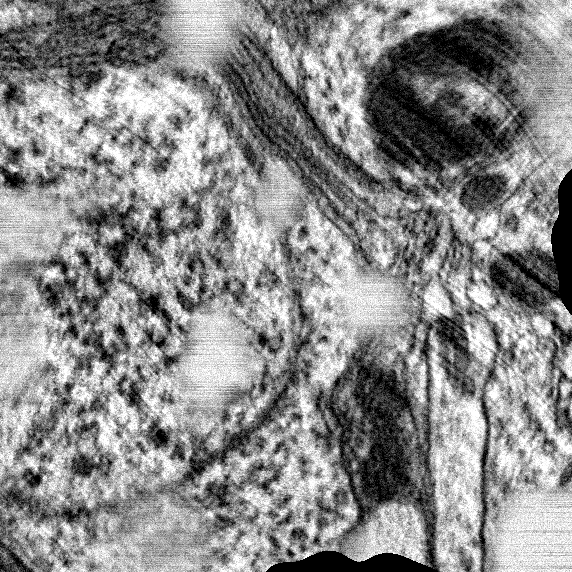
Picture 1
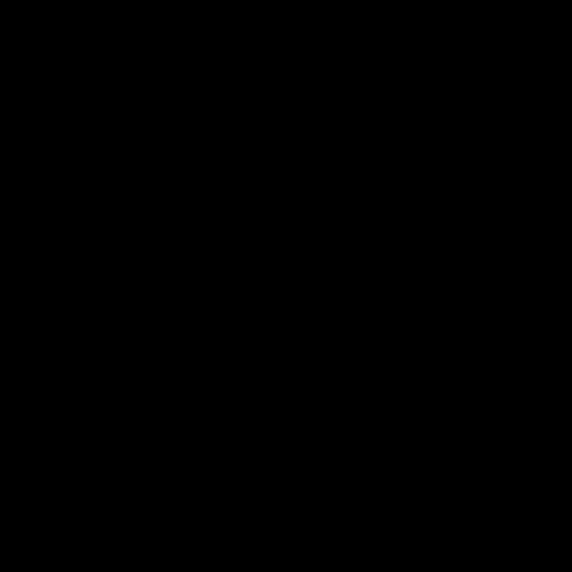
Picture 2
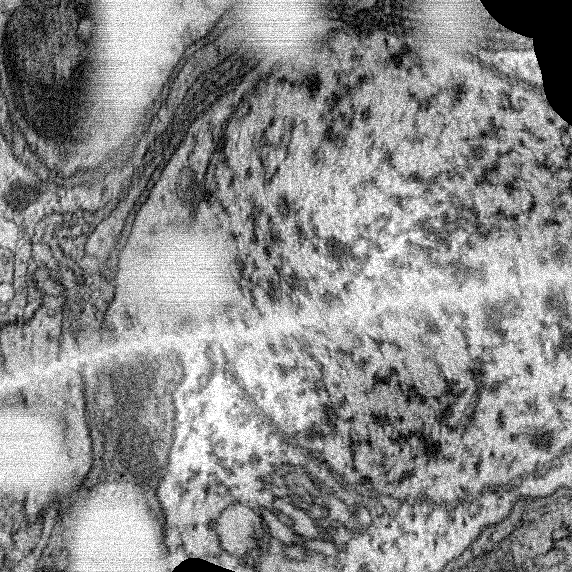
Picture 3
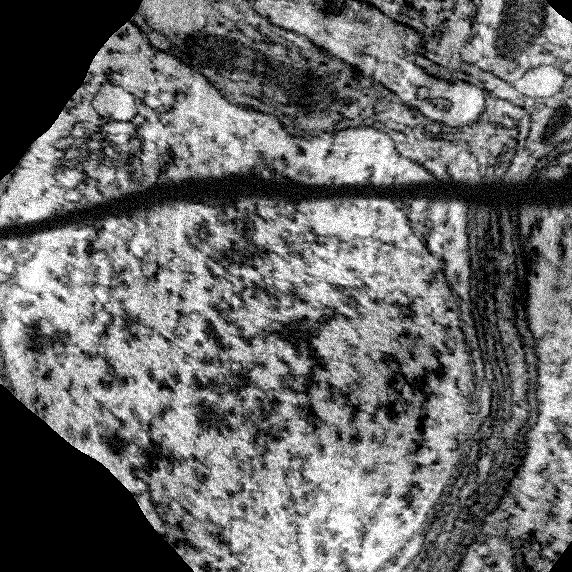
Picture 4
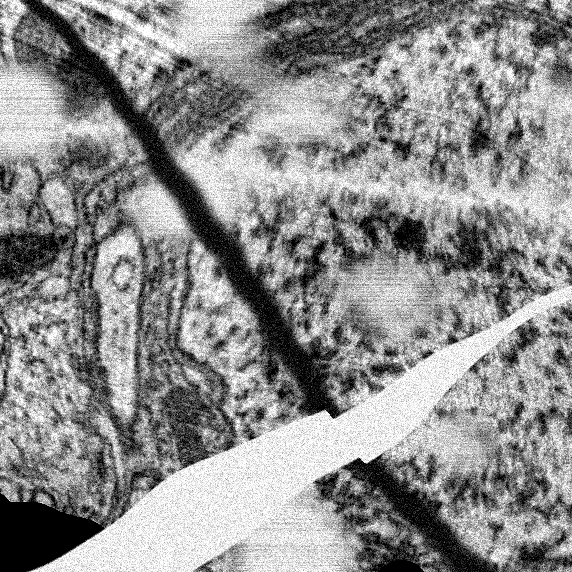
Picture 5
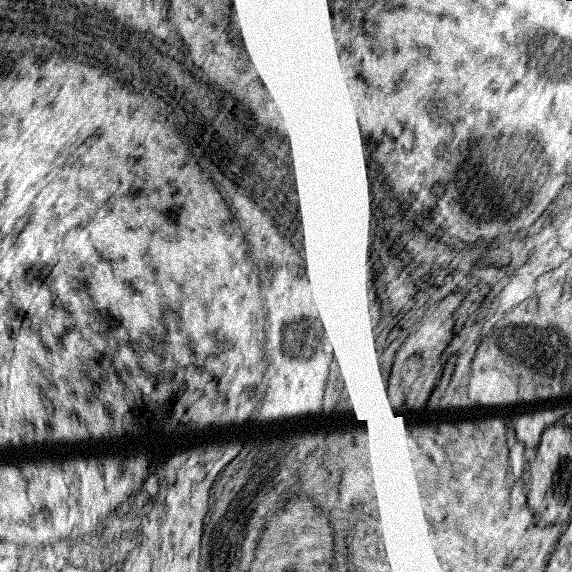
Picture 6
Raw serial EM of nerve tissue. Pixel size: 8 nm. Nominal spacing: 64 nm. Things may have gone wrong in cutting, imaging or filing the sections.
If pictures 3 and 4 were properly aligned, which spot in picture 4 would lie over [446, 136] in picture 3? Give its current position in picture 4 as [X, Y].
[338, 494]

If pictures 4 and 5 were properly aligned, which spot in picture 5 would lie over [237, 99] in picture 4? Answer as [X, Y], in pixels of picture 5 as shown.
[226, 435]

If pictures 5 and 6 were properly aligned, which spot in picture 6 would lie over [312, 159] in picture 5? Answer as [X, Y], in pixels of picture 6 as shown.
[132, 209]

